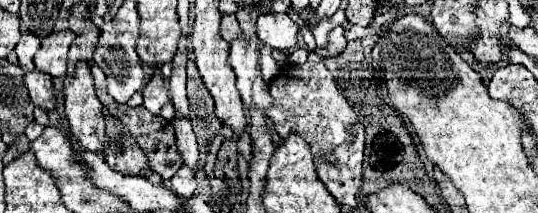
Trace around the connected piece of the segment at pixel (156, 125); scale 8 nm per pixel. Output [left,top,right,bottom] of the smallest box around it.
[92,65,182,181]

